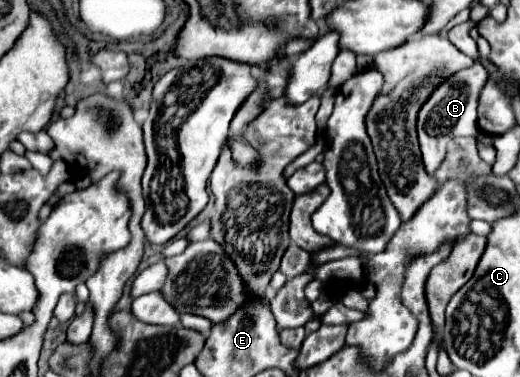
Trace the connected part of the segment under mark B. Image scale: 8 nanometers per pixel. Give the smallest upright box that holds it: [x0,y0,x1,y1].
[418,61,488,175]

